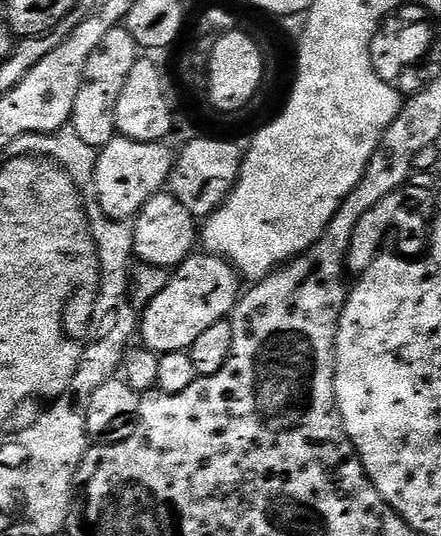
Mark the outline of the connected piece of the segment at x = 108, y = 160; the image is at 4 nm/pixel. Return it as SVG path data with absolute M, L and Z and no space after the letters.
M115 137L96 156L96 191L102 212L115 222L135 219L140 209L168 185L174 161L164 142L139 142Z

